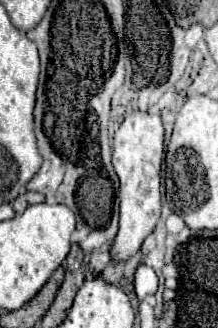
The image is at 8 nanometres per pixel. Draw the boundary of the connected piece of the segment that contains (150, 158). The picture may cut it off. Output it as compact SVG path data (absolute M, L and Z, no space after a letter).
M133 111L125 117L115 133L113 167L119 175L119 231L111 245L111 259L115 263L127 261L135 255L143 239L155 229L161 217L161 161L163 161L163 123L159 115Z

